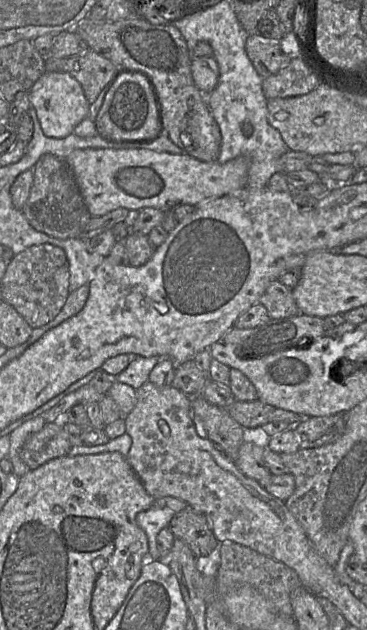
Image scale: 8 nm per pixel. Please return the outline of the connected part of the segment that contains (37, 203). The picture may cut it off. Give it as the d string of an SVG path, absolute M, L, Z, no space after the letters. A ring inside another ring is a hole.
M45 154L34 165L32 171L33 184L28 200L22 208L30 225L36 231L57 239L78 238L92 215L65 160L53 154Z

